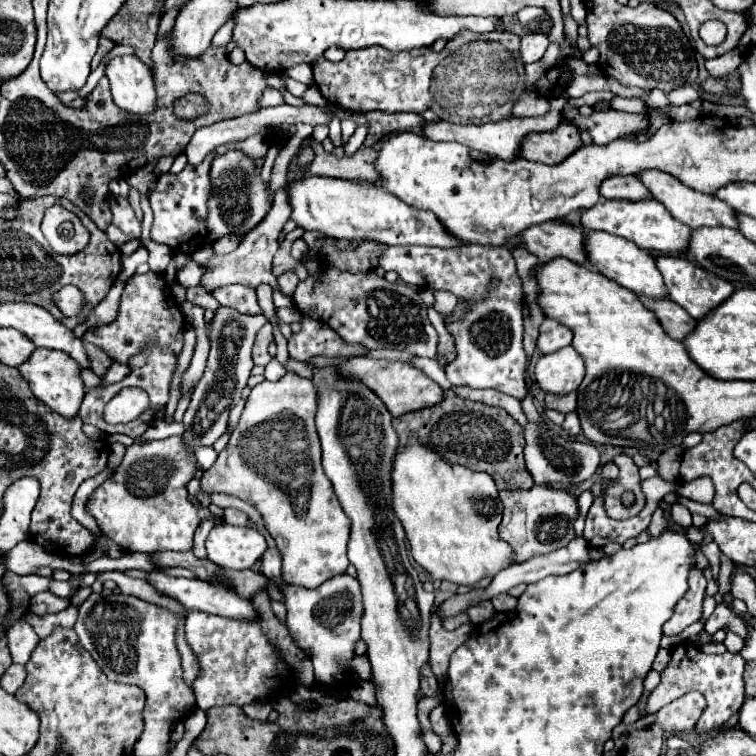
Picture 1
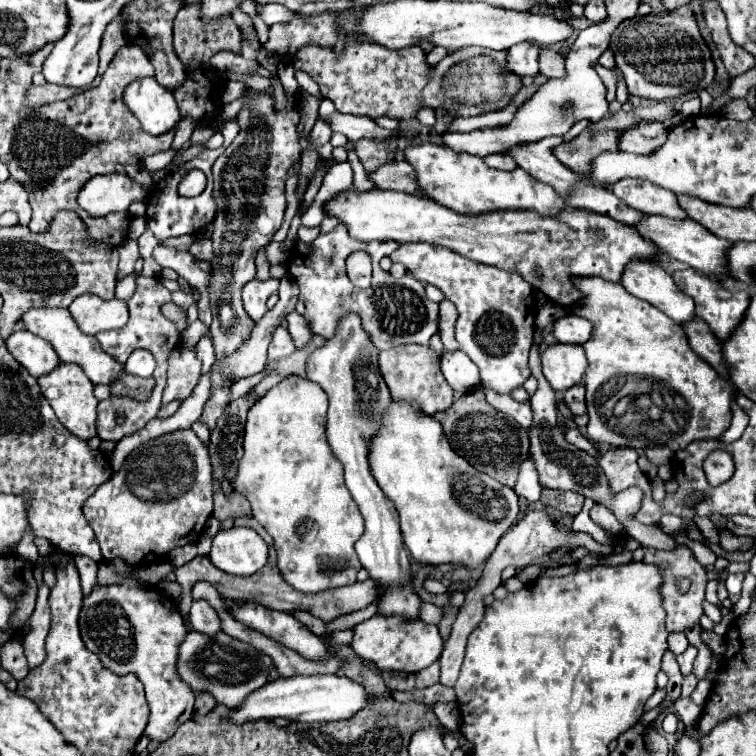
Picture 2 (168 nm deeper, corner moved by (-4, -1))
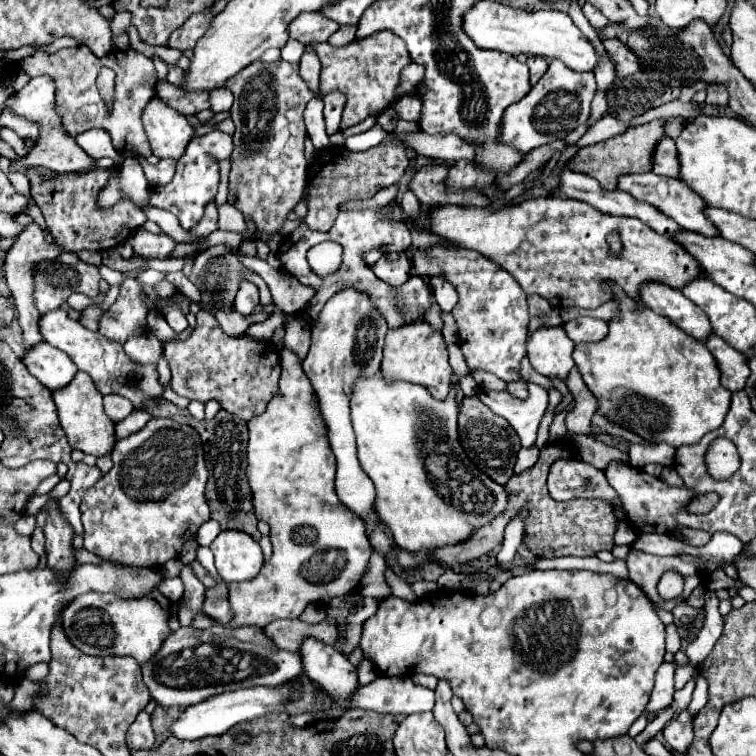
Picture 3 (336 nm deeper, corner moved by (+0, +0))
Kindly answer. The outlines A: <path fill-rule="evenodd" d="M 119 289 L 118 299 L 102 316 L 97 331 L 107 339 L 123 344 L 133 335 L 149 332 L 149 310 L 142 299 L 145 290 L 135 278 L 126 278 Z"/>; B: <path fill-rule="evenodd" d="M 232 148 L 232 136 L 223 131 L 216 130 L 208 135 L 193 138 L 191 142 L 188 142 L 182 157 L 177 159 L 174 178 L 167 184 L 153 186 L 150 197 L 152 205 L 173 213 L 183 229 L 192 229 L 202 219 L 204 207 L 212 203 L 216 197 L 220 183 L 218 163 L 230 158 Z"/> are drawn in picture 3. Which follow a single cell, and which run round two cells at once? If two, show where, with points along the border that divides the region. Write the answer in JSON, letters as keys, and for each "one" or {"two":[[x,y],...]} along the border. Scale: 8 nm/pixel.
{"A":"one","B":"one"}

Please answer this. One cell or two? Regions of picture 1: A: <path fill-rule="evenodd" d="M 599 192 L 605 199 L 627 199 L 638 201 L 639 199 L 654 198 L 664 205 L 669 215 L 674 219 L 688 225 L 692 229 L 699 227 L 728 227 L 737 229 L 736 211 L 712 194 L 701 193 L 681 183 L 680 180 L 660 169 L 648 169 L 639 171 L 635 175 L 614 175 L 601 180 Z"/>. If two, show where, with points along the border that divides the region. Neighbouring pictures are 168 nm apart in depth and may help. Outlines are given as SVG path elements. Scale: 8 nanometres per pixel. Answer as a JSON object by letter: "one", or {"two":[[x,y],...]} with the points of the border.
{"A":{"two":[[634,176],[642,183],[651,197]]}}

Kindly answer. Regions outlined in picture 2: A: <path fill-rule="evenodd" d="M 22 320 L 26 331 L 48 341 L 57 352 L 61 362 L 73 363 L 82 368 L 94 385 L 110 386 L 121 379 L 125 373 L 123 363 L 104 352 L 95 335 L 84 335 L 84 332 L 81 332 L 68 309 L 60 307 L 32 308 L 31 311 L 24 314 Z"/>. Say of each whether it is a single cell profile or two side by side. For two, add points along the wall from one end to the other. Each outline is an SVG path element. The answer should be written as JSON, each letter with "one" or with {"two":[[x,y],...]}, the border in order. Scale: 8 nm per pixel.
{"A":"one"}

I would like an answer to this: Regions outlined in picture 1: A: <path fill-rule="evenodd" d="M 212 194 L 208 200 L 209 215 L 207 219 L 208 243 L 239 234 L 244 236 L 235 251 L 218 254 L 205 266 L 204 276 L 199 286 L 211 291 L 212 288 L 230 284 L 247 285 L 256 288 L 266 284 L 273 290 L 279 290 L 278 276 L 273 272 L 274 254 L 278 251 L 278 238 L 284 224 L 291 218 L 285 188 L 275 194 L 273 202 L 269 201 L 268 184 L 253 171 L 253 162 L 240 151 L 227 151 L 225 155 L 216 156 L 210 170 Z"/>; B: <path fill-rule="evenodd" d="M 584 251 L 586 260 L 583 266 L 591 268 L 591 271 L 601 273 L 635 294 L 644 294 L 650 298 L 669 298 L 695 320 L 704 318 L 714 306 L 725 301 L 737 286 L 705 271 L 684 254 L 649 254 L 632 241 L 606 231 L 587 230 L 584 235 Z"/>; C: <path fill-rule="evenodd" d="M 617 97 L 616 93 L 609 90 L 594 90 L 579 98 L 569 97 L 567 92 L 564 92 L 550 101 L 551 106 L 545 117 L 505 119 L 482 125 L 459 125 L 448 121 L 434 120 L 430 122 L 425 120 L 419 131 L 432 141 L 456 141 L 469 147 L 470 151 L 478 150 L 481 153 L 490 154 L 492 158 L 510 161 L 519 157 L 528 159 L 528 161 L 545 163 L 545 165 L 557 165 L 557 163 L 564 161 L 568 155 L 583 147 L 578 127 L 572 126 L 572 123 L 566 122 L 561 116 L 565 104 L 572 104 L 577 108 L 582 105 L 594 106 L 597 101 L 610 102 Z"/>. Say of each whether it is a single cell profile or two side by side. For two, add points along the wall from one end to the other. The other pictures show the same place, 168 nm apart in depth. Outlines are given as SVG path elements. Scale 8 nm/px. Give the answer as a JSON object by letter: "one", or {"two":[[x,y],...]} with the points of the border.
{"A":{"two":[[272,203],[263,217],[244,236]]},"B":{"two":[[655,255],[655,266],[662,277],[669,297]]},"C":{"two":[[563,120],[549,130],[528,132],[519,142],[518,156]]}}

